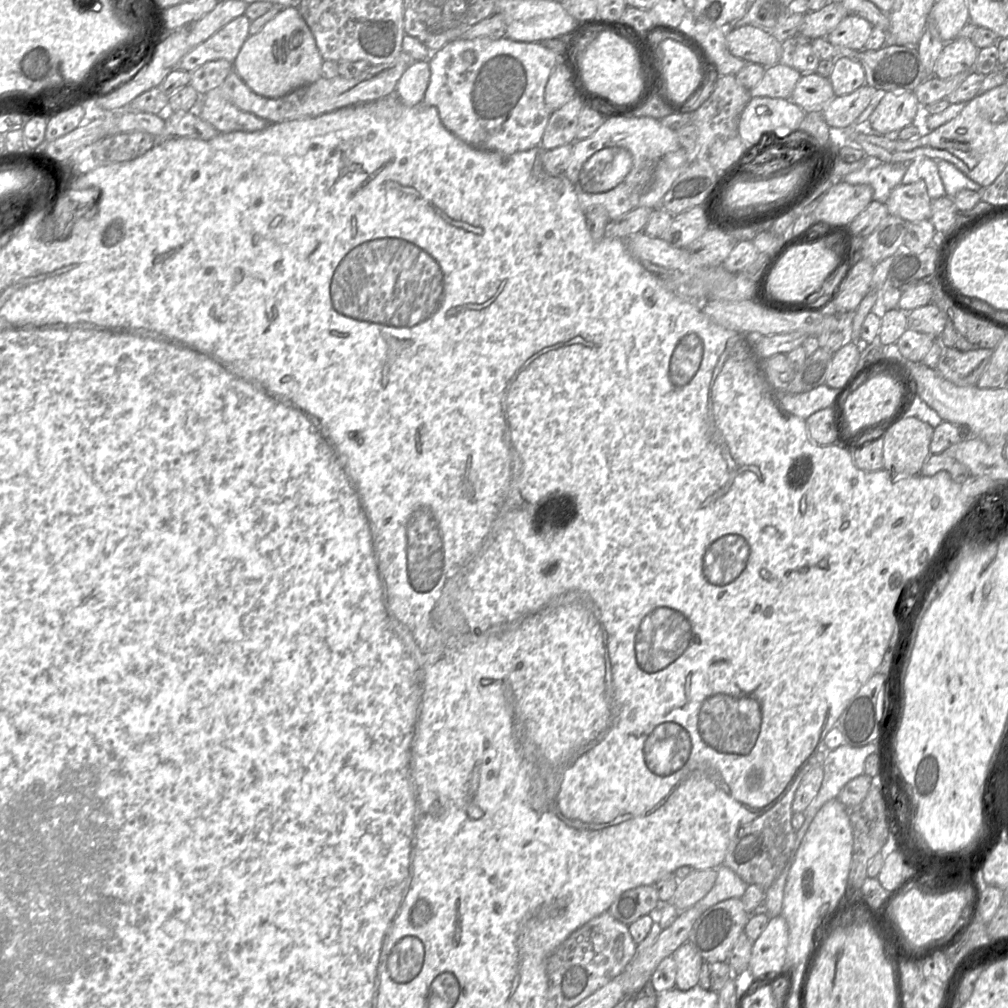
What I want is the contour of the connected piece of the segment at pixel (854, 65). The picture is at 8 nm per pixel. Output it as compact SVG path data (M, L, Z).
M839 55L829 77L836 96L852 93L866 84L866 77L861 63L847 55Z

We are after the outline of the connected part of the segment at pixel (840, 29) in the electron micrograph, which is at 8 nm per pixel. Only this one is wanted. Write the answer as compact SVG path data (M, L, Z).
M847 15L826 36L830 43L838 49L861 51L869 39L873 25L858 15Z

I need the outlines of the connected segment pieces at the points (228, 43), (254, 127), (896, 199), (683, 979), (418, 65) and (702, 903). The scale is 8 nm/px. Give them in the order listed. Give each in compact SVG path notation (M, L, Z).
M241 15L224 23L212 36L186 53L176 69L191 73L209 61L227 60L232 63L246 38L250 20Z
M219 89L210 90L201 97L201 101L200 117L219 133L256 132L265 129L270 124L265 119L237 108L221 96Z
M923 181L895 187L886 202L889 215L906 222L930 220L932 200Z
M687 941L671 955L676 963L676 987L682 991L699 984L699 975L704 963L699 952Z
M425 60L416 61L399 79L394 95L406 106L418 106L423 102L429 81L429 63Z
M721 865L717 872L718 876L713 888L692 907L706 911L724 900L743 897L748 884L739 875L725 865Z

